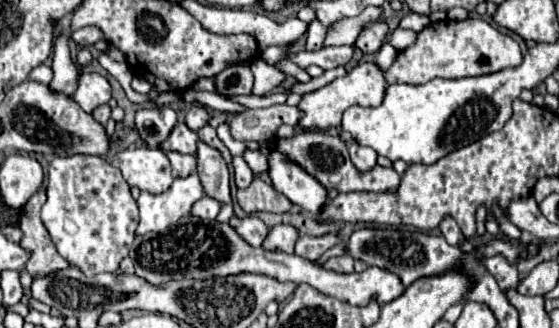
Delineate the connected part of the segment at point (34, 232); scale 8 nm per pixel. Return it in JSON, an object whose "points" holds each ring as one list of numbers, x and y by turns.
{"points":[[44,187,30,197,30,201,22,207,20,213,20,229,24,233,20,245,32,253,30,261,26,263,26,269,30,275,46,275,58,269,70,267,64,257,56,251,50,233,46,231,42,219,40,219,40,209,46,203,46,191]]}

